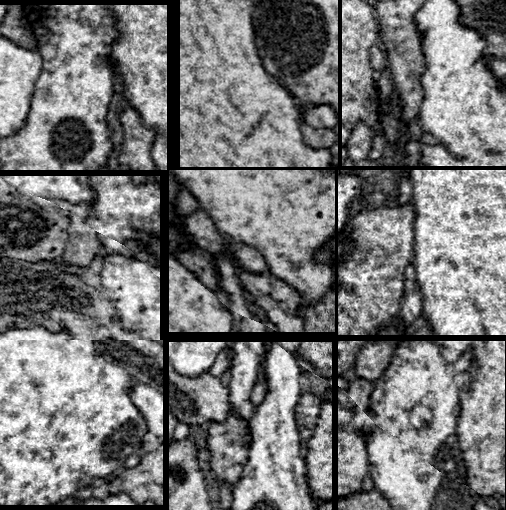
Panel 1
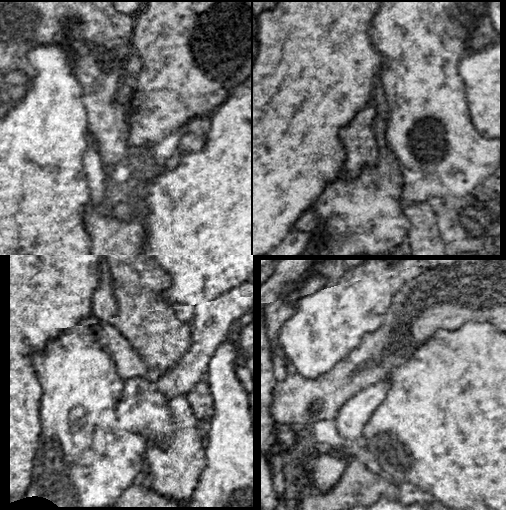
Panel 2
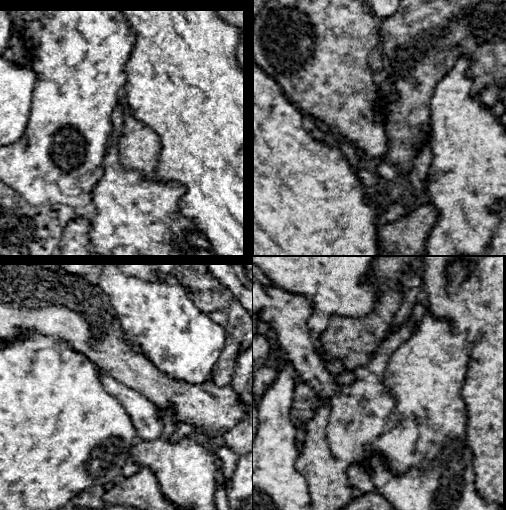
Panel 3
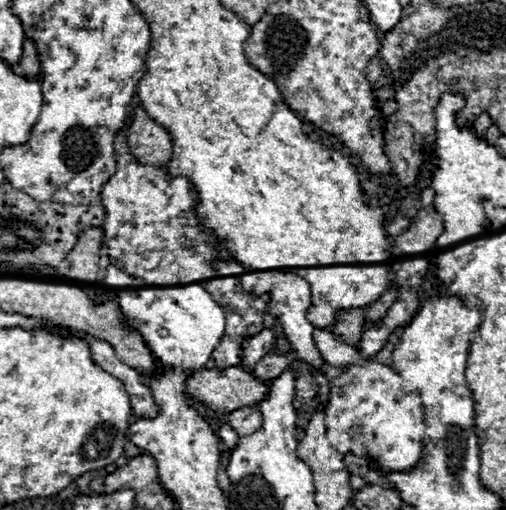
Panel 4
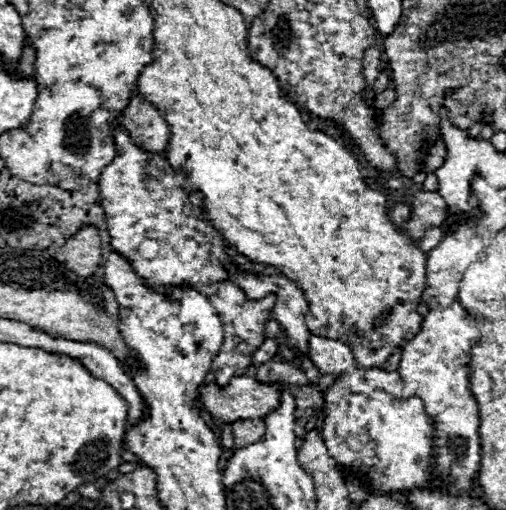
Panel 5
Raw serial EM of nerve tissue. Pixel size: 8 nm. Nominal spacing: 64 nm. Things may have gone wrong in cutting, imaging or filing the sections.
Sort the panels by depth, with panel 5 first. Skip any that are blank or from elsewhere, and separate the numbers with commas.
5, 4, 3, 2, 1

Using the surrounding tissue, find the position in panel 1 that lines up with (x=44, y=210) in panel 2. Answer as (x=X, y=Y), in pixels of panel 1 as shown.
(x=460, y=199)

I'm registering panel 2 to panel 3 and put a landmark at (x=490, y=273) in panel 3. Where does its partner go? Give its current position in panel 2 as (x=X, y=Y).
(x=29, y=267)

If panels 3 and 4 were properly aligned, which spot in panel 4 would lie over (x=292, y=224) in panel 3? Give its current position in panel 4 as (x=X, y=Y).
(x=292, y=233)

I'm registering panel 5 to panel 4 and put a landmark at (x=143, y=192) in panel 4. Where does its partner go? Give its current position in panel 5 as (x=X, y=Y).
(x=142, y=183)

